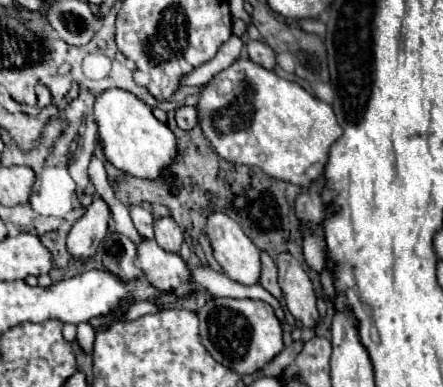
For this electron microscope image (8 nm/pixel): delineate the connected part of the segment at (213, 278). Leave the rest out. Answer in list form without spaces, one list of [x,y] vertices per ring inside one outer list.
[[[198,267],[198,269],[192,269],[192,277],[196,279],[196,283],[206,289],[208,293],[212,293],[214,297],[248,297],[248,299],[260,299],[264,303],[268,303],[276,317],[284,323],[284,309],[280,305],[280,301],[276,297],[272,297],[262,285],[250,285],[250,287],[244,287],[236,281],[232,281],[230,277],[226,277],[224,273],[216,273],[212,271],[210,267]]]

